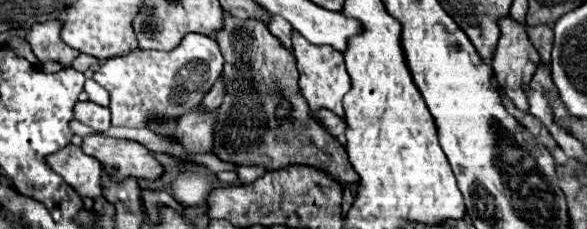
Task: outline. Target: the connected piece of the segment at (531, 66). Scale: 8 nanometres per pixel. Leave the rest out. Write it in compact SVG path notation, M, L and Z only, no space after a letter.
M510 16L502 18L500 20L500 40L498 40L498 46L496 46L496 52L494 52L494 60L492 60L492 70L494 70L494 76L500 84L500 90L514 102L514 106L522 112L528 112L528 100L526 100L526 94L522 92L522 84L530 82L536 68L540 64L540 56L536 52L536 48L530 44L528 36L526 36L526 28L516 24Z

